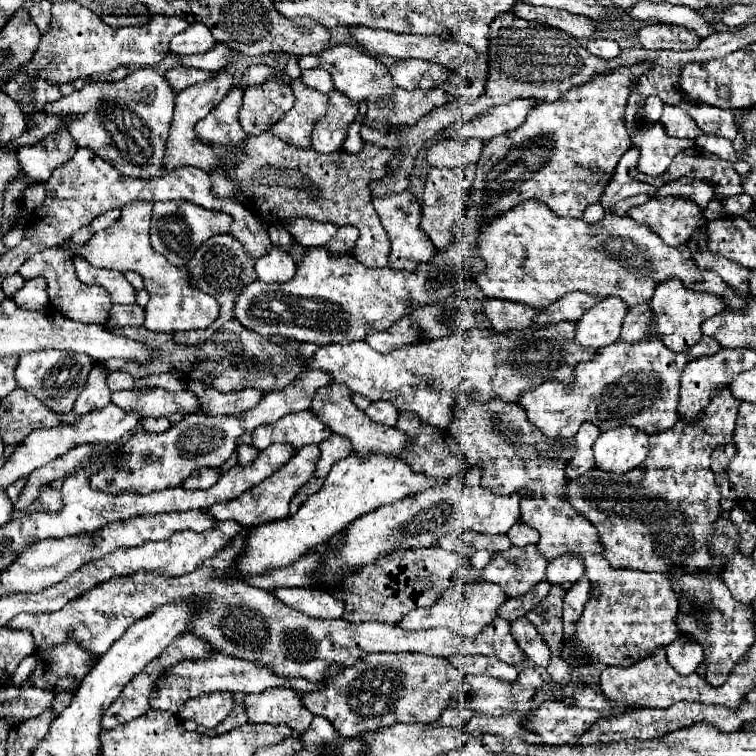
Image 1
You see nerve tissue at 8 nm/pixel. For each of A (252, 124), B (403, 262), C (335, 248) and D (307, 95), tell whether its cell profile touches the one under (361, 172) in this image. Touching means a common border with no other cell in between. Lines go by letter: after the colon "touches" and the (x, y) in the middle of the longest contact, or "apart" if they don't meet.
A: touches (258, 134)
B: touches (383, 228)
C: touches (358, 234)
D: touches (287, 142)

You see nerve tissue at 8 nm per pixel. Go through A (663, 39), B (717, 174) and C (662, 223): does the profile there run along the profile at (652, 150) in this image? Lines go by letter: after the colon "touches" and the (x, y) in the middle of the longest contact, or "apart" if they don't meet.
A: apart
B: touches (667, 167)
C: apart

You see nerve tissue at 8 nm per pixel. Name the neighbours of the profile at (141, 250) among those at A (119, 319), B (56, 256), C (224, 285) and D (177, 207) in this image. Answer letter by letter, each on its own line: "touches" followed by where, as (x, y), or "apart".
A: touches (144, 316)
B: touches (66, 251)
C: touches (203, 292)
D: touches (153, 247)

